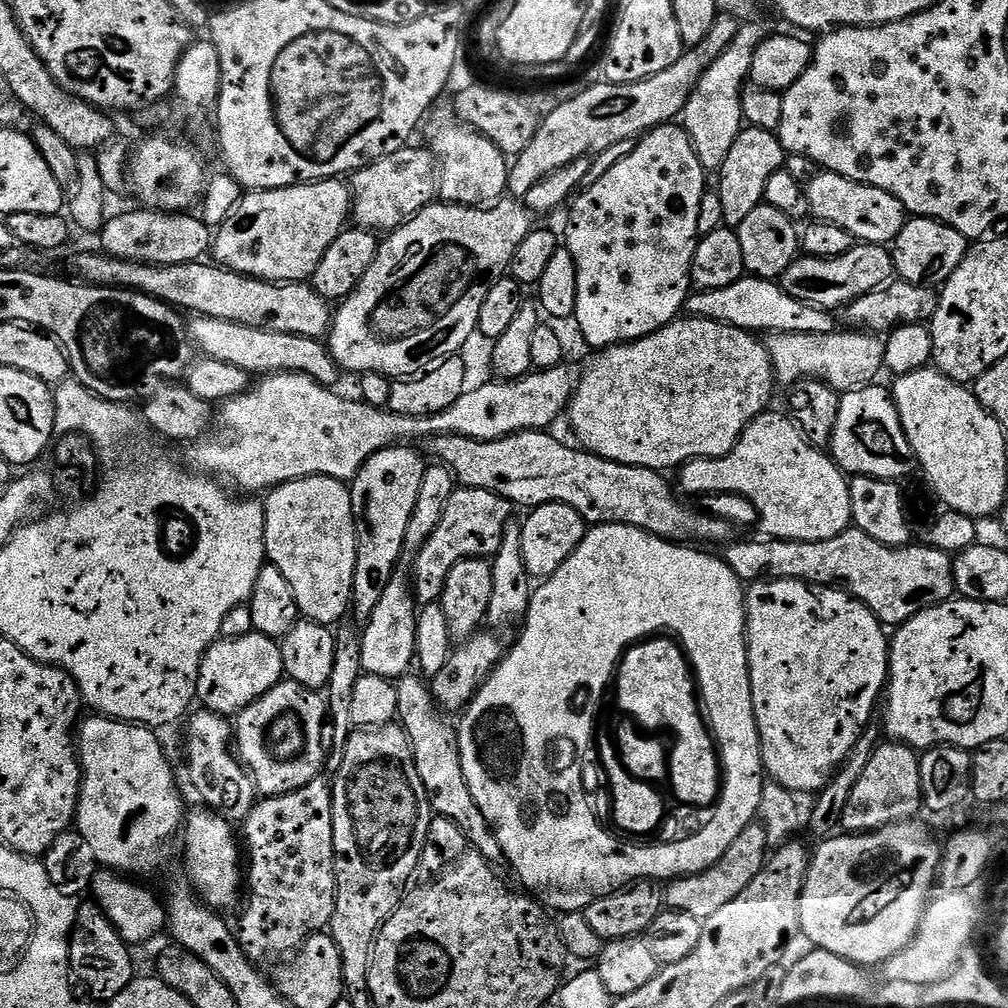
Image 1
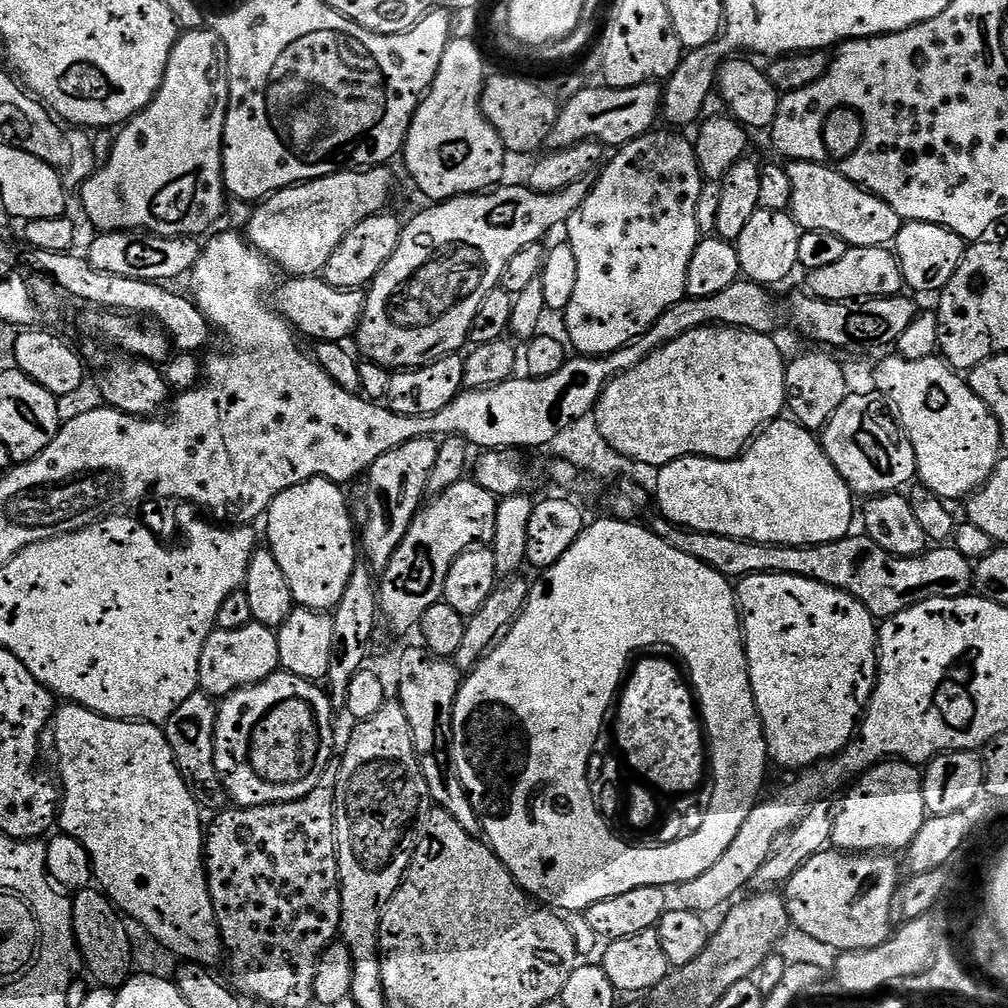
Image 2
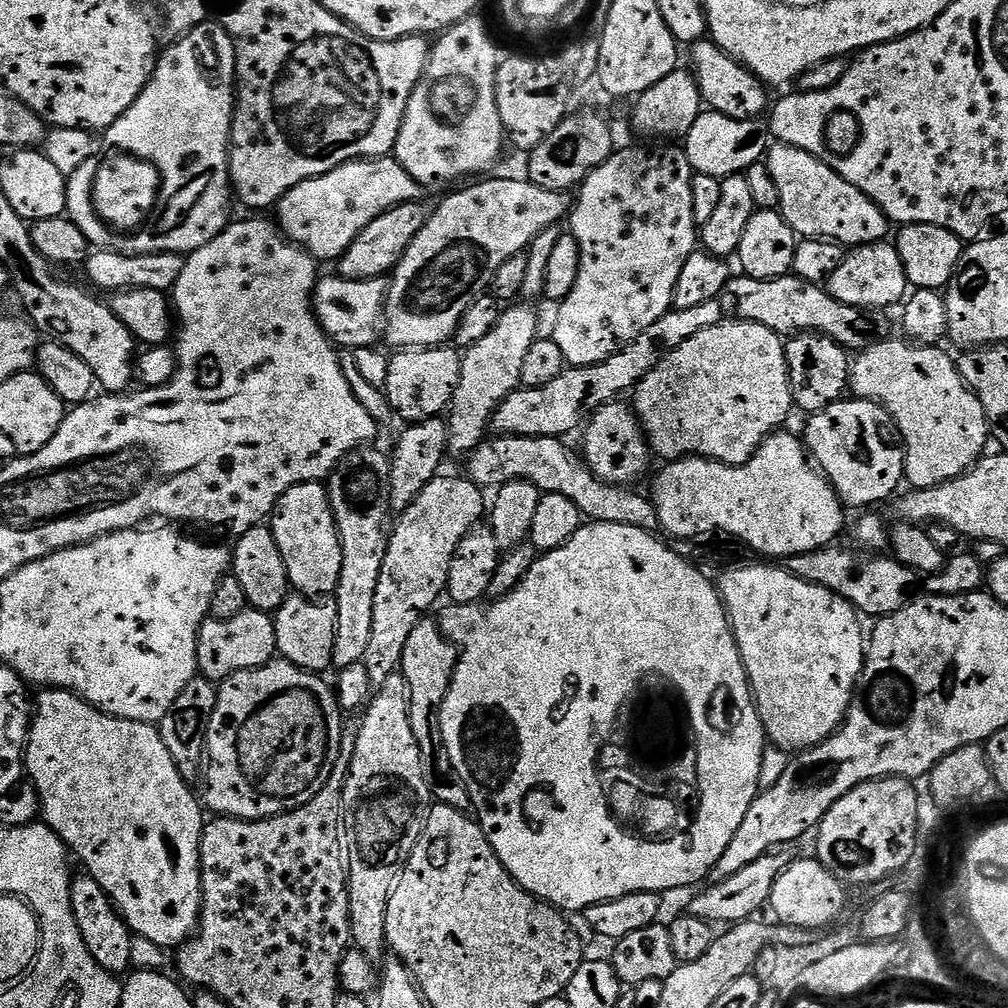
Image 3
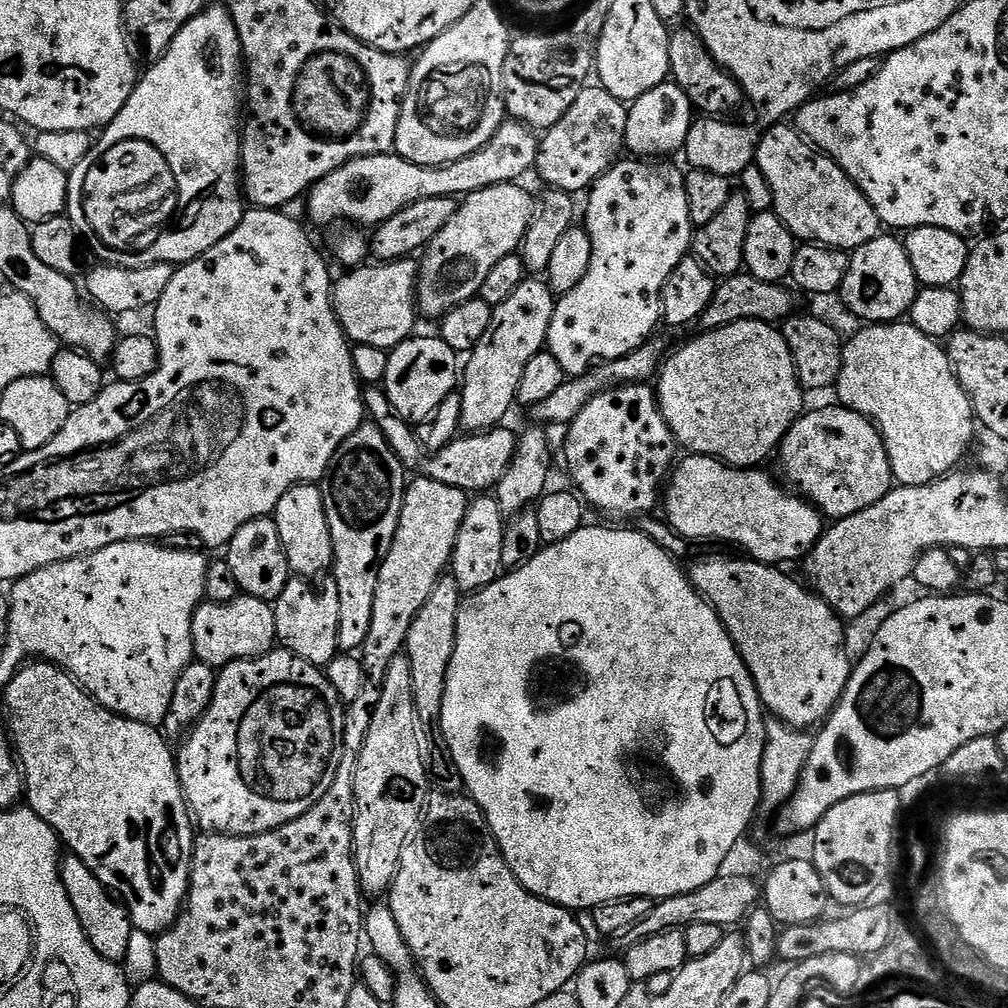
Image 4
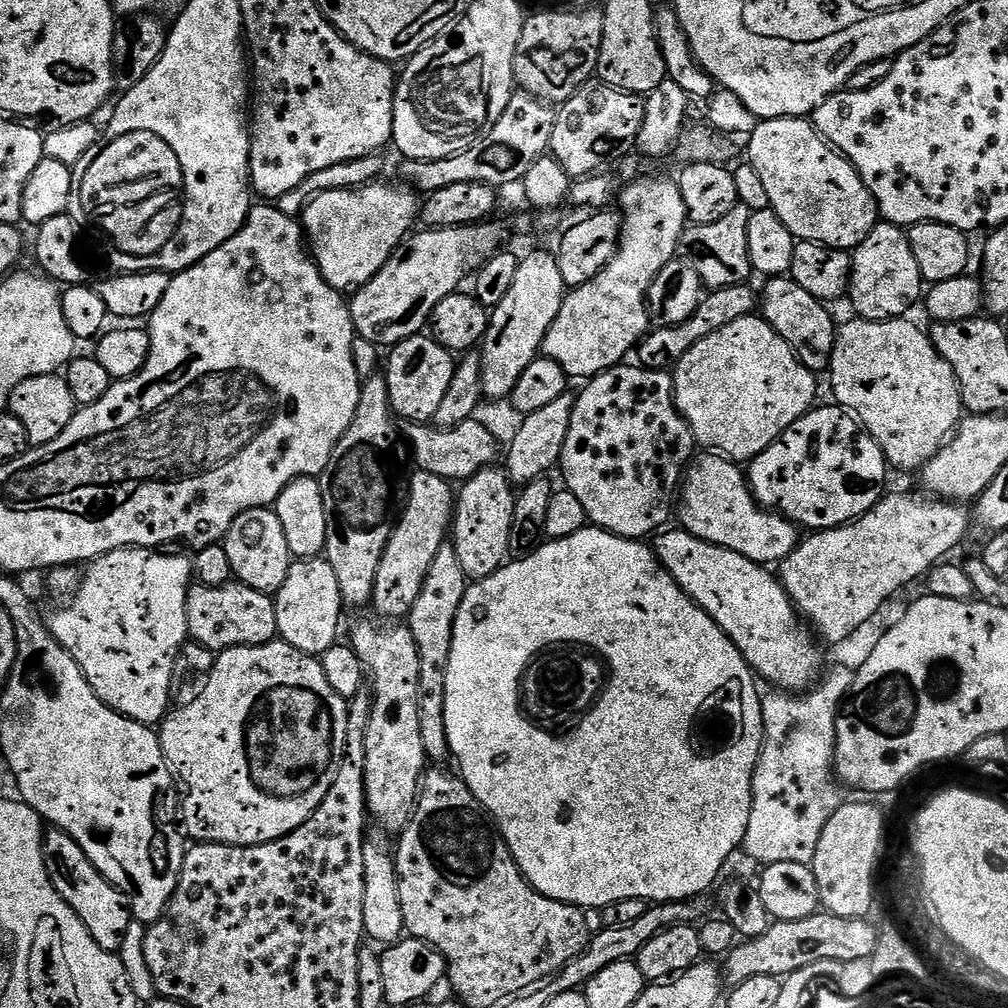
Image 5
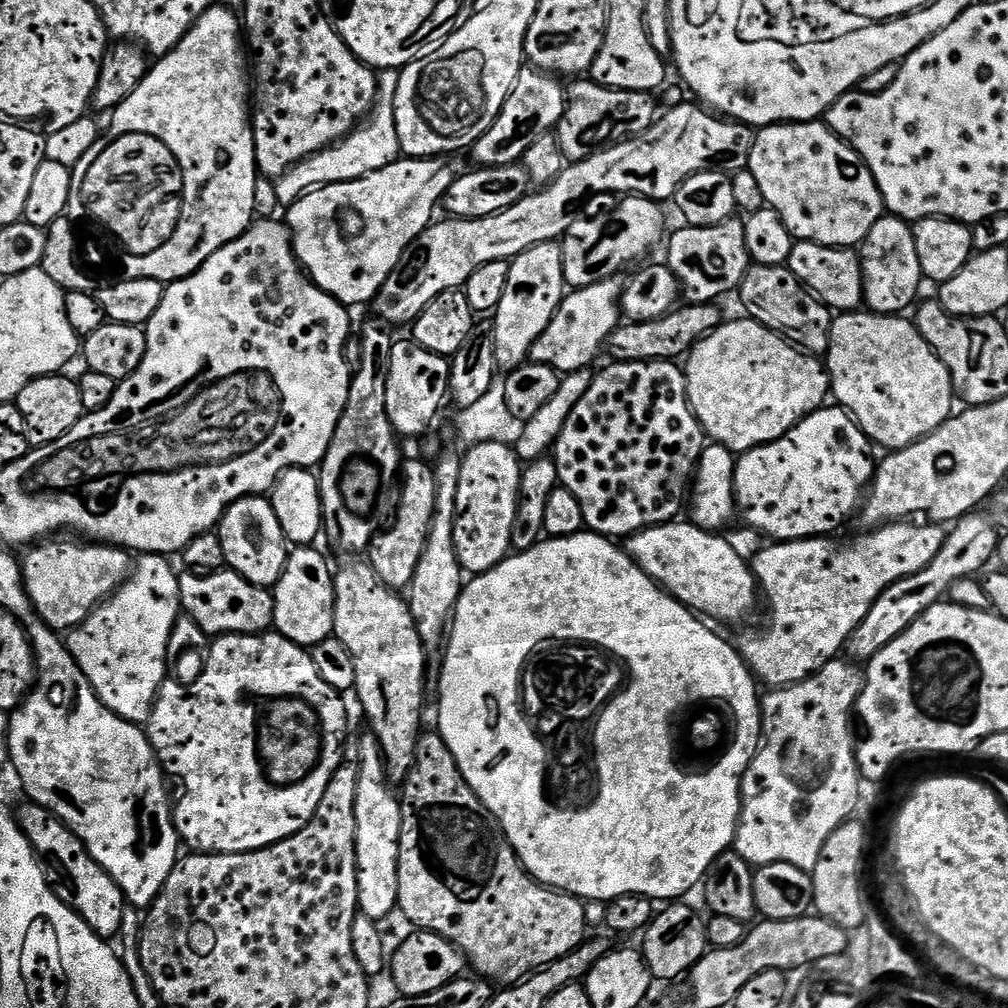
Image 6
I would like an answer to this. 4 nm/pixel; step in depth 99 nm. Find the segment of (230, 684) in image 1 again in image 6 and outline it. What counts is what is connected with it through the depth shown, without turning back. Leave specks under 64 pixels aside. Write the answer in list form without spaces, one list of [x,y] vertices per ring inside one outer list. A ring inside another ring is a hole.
[[[184,570],[180,578],[180,607],[210,638],[218,636],[259,636],[273,627],[273,593],[251,584],[231,570],[201,574]]]

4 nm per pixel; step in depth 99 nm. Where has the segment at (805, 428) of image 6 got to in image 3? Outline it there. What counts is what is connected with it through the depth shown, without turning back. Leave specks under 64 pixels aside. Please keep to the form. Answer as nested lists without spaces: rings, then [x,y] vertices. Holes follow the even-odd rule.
[[[841,398],[836,401],[836,403],[832,404],[826,410],[822,410],[821,412],[815,413],[811,417],[812,420],[808,424],[808,429],[805,432],[802,432],[802,439],[810,453],[811,459],[815,461],[818,465],[821,472],[824,473],[825,476],[828,477],[828,481],[832,483],[833,490],[840,495],[841,504],[847,506],[849,509],[852,508],[864,508],[860,510],[868,510],[871,504],[880,504],[883,500],[888,500],[892,495],[895,497],[897,495],[896,487],[899,486],[900,480],[905,479],[904,475],[904,446],[900,438],[899,432],[896,430],[896,424],[892,421],[892,416],[890,413],[886,411],[883,404],[878,404],[874,400],[862,400],[859,398],[851,398],[852,400],[848,400],[849,398]]]

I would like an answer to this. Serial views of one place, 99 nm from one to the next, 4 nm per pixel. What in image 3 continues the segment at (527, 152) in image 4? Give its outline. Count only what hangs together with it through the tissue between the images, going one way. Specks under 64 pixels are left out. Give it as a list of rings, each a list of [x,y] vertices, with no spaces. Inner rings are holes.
[[[394,158],[352,160],[287,192],[278,205],[278,227],[293,244],[307,250],[317,262],[336,262],[350,242],[374,222],[374,218],[399,204],[419,201],[420,192],[420,183]]]

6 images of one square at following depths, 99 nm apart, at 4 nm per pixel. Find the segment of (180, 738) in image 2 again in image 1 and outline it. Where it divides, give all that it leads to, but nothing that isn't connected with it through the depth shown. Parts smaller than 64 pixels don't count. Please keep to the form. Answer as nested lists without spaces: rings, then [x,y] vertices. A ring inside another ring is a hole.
[[[208,709],[193,711],[184,732],[184,756],[188,759],[188,780],[201,796],[203,807],[217,812],[229,822],[242,822],[258,802],[256,783],[248,775],[234,751],[234,724],[229,717]]]

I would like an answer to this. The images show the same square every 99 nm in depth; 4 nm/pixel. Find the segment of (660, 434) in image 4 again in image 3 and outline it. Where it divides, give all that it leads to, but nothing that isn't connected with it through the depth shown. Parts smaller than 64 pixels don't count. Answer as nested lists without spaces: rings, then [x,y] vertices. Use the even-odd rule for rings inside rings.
[[[624,402],[603,404],[596,409],[587,421],[584,432],[584,452],[582,458],[588,464],[588,469],[595,476],[602,478],[607,484],[635,485],[648,472],[648,467],[654,461],[654,453],[644,434],[644,425],[631,407]]]

